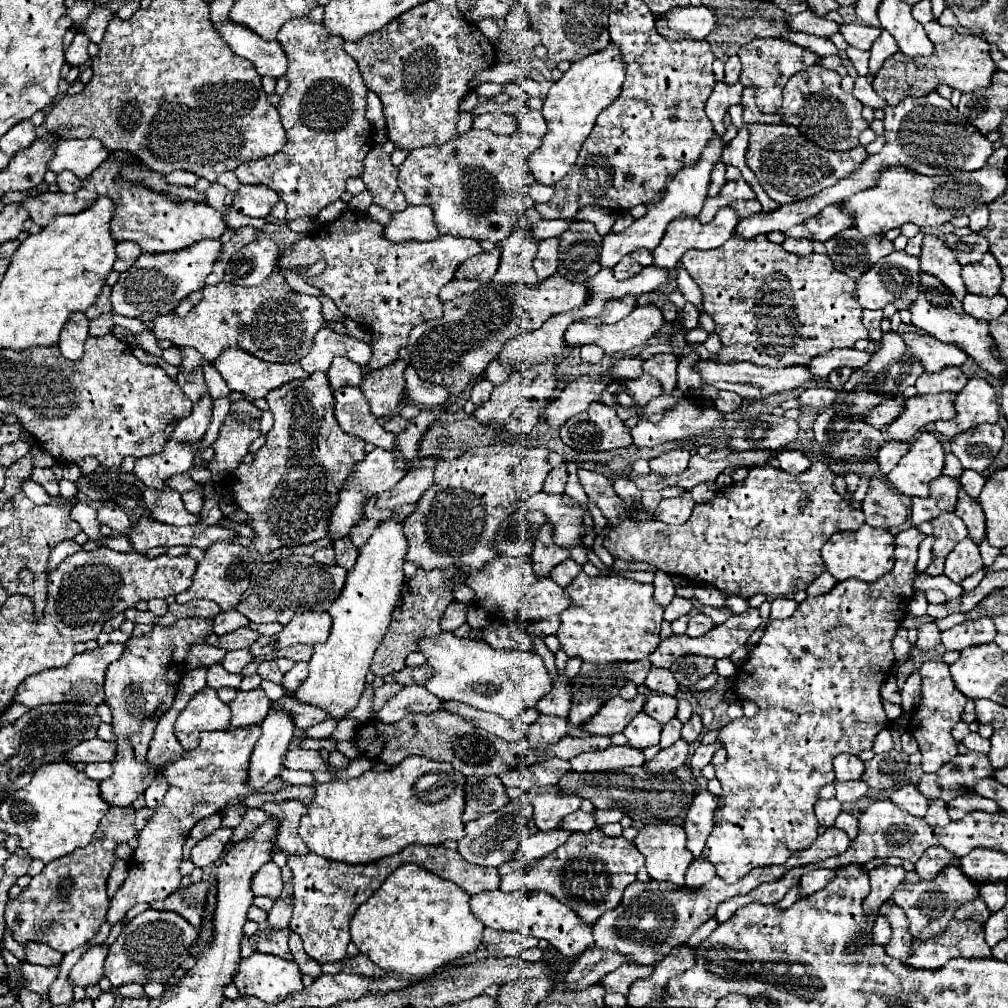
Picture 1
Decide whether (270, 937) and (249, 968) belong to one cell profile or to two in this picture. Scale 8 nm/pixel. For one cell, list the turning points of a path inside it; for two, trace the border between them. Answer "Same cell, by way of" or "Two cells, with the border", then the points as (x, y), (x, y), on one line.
Two cells, with the border (257, 951), (262, 952), (263, 954), (272, 954), (273, 956), (279, 956), (279, 958), (292, 961)

